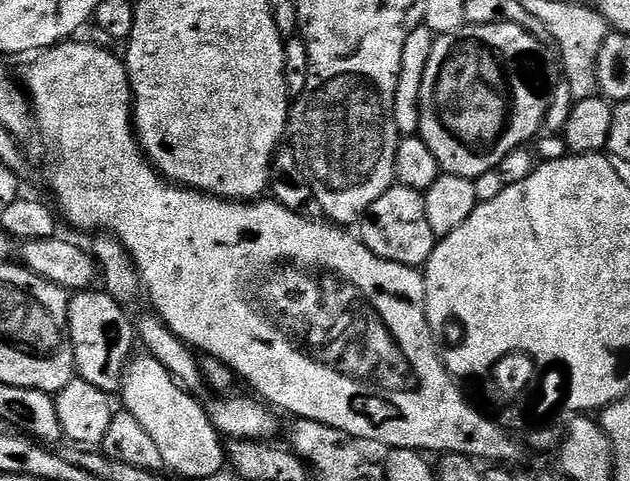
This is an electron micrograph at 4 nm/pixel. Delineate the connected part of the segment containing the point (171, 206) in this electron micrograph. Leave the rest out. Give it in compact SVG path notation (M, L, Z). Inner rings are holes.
M65 40L59 46L33 57L33 62L25 68L24 78L22 77L23 89L34 111L34 122L36 118L45 140L52 145L52 167L48 170L48 186L56 197L55 205L63 221L65 218L76 230L107 232L125 246L140 275L140 285L146 291L146 298L148 296L152 301L151 309L168 325L170 332L177 334L193 351L224 362L237 379L245 378L265 403L271 404L277 411L285 410L296 418L309 418L324 426L346 432L351 438L363 440L365 443L381 442L382 445L388 446L387 448L465 454L466 457L477 460L485 458L488 464L512 464L508 462L519 460L520 446L512 439L515 437L509 431L501 430L491 417L483 418L471 406L471 401L464 402L465 391L457 385L453 375L449 374L444 366L440 351L436 349L436 341L432 338L432 330L428 326L424 307L424 276L417 267L387 262L385 258L379 258L377 254L370 252L370 248L366 248L366 244L360 241L355 233L347 234L344 231L347 229L328 220L303 218L300 214L290 212L290 208L282 208L282 204L275 200L238 202L170 184L145 158L144 151L140 148L134 129L128 67L124 65L123 57L119 53L111 54L111 49L95 46L91 40L76 41L80 40Z

